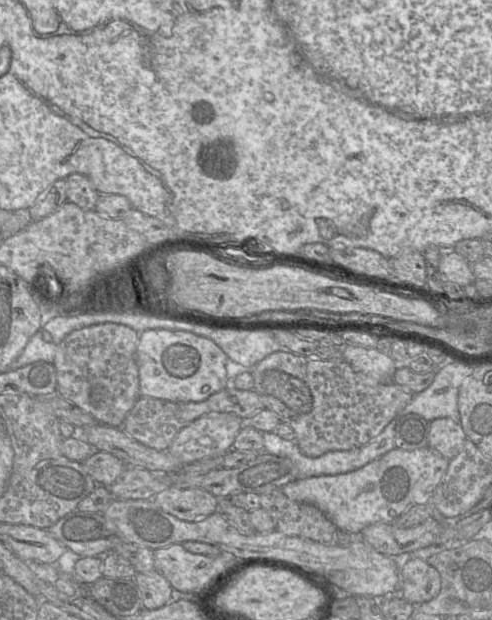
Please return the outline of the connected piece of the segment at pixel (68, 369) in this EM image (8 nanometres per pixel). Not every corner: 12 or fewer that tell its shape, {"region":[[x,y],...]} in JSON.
{"region":[[139,333],[68,334],[57,393],[122,427],[140,396]]}

